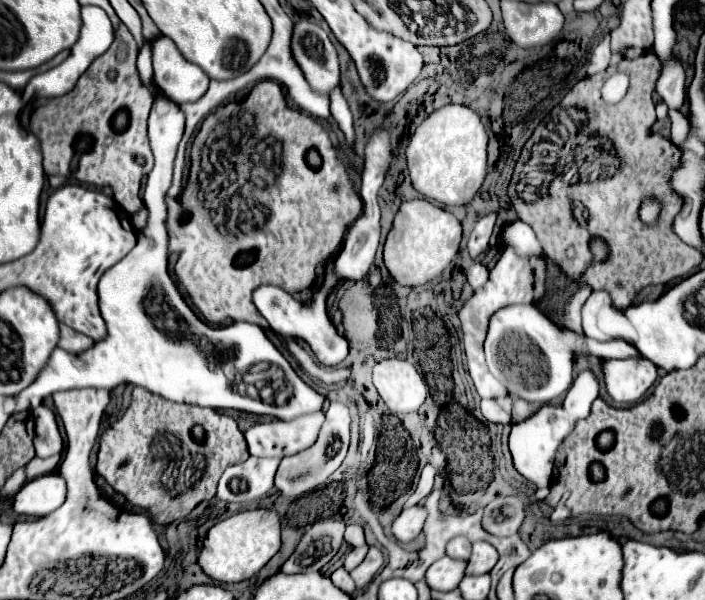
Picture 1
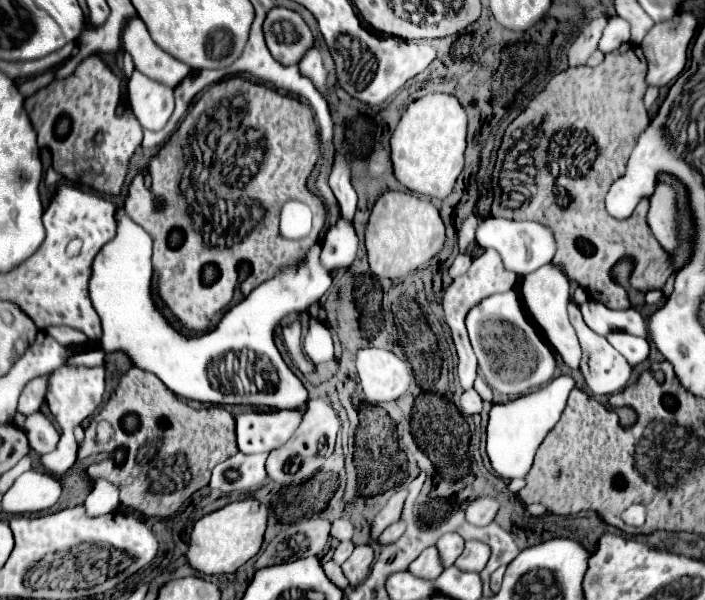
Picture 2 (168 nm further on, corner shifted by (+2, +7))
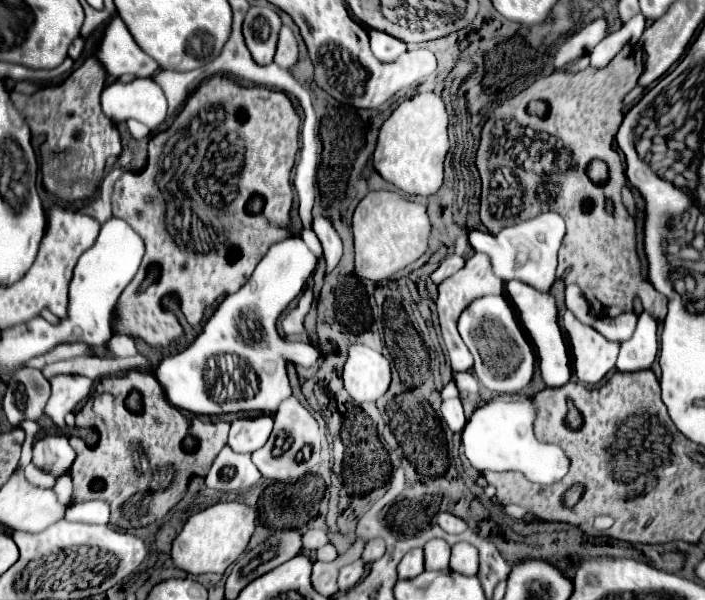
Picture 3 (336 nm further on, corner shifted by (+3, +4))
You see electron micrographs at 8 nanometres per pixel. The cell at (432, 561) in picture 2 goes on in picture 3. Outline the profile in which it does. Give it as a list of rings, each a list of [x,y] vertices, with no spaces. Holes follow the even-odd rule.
[[[411,549],[409,553],[403,555],[403,559],[397,565],[399,579],[413,579],[423,571],[425,569],[423,569],[423,551],[421,549]]]

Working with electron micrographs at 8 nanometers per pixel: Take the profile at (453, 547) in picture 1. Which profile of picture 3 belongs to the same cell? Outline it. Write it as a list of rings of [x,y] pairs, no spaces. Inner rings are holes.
[[[431,539],[423,547],[423,559],[425,559],[425,569],[427,571],[441,571],[447,569],[447,559],[451,555],[451,547],[445,541]]]

